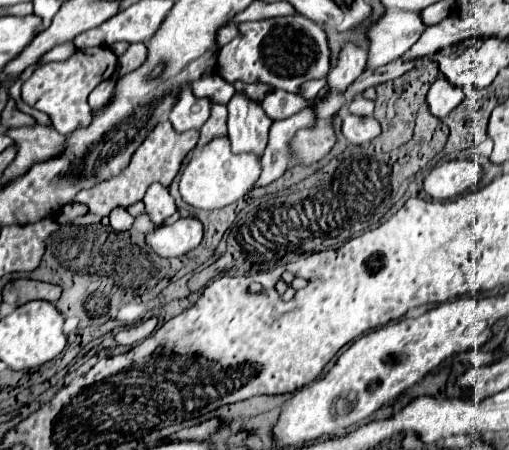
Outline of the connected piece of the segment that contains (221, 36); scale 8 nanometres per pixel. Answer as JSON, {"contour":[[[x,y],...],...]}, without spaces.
{"contour":[[[229,24],[222,28],[220,28],[217,32],[216,41],[219,47],[226,45],[235,38],[238,34],[238,25],[237,24]]]}

